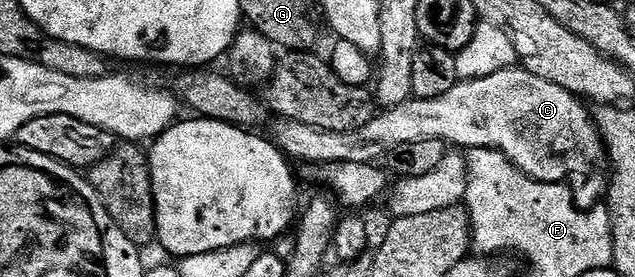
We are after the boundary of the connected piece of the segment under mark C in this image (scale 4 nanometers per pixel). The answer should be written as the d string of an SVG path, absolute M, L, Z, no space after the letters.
M515 66L484 78L459 80L452 90L440 94L440 98L406 100L400 106L379 111L379 116L378 113L371 115L367 124L360 124L351 132L329 132L284 118L268 136L283 156L313 166L370 166L396 150L396 146L425 140L441 140L458 150L496 150L503 152L533 180L572 186L575 206L585 210L599 203L598 195L604 192L601 168L608 164L606 146L598 133L595 117L591 113L589 116L585 107L587 105L564 90L564 86L556 86Z

